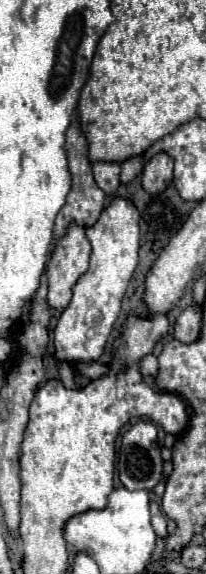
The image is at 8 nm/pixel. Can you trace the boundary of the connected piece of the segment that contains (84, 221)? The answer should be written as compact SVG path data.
M73 119L69 131L67 131L67 139L65 139L65 151L67 151L67 161L69 161L69 173L71 173L71 191L67 195L67 203L61 207L57 221L55 221L55 229L53 229L53 245L57 243L57 239L61 239L71 223L77 223L79 227L93 227L105 207L105 193L95 185L93 175L91 175L91 165L87 161L87 143L85 137L81 133L81 127L77 123L77 119Z

